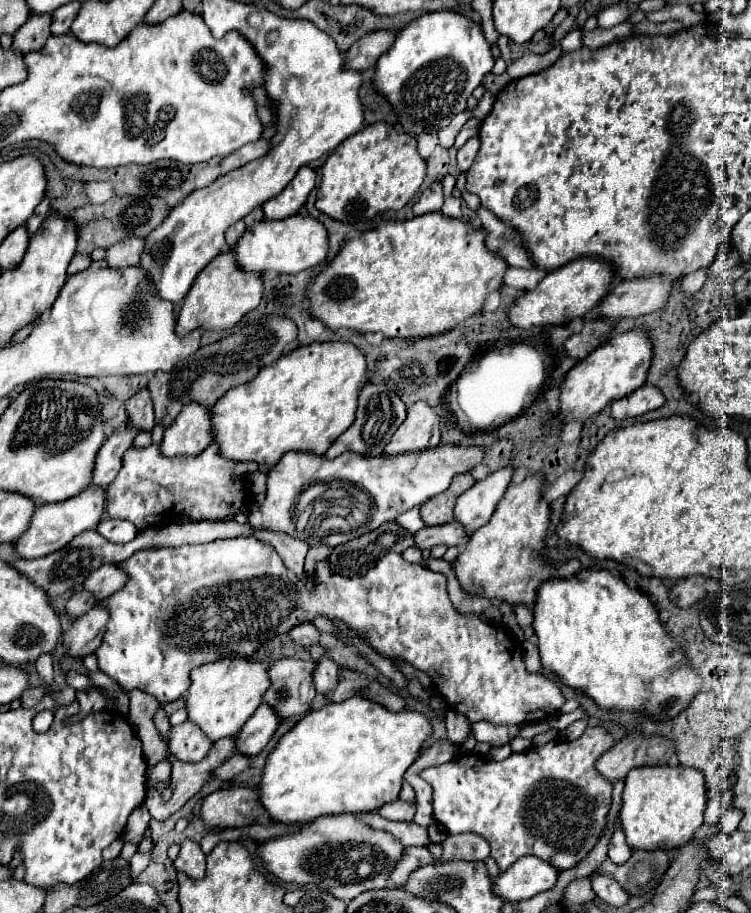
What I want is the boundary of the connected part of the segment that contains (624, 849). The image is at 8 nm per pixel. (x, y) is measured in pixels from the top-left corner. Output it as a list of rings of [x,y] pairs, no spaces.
[[[618,829],[618,831],[612,835],[610,843],[608,843],[608,857],[610,857],[616,865],[622,865],[622,863],[626,863],[626,861],[630,859],[630,855],[632,855],[632,849],[628,847],[628,843],[626,843],[626,839],[624,839],[624,833]]]

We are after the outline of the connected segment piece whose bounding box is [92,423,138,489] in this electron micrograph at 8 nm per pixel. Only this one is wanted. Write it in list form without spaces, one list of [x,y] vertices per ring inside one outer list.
[[[130,423],[124,429],[116,429],[100,447],[100,453],[96,457],[94,473],[92,473],[92,483],[98,487],[108,487],[116,473],[120,471],[122,465],[122,455],[132,447],[134,437],[138,435],[138,429],[132,427]]]

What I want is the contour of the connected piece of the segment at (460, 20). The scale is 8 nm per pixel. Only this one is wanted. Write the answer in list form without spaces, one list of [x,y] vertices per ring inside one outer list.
[[[434,11],[406,25],[396,37],[394,45],[384,55],[380,55],[374,85],[394,105],[398,121],[406,133],[438,133],[452,121],[454,115],[466,109],[468,97],[482,83],[482,77],[492,71],[492,67],[494,57],[490,51],[490,43],[482,33],[482,25],[456,11]]]

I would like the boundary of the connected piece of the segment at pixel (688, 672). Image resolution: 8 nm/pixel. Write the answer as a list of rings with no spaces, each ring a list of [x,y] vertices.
[[[580,569],[570,579],[544,581],[540,593],[536,593],[532,615],[542,667],[554,671],[564,685],[584,691],[604,709],[644,709],[654,719],[666,721],[682,713],[700,689],[700,677],[686,665],[680,645],[658,621],[658,611],[650,597],[604,569]]]

